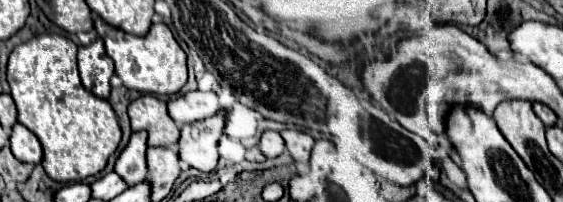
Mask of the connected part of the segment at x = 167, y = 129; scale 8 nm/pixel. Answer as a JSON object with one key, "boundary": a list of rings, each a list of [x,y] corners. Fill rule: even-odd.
{"boundary":[[[141,95],[129,105],[131,129],[145,129],[149,133],[147,145],[173,147],[179,141],[179,129],[167,113],[167,103],[153,97]]]}

